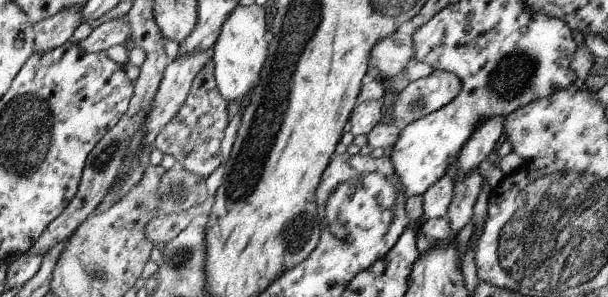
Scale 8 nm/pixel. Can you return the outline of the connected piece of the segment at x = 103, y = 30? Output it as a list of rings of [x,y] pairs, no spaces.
[[[126,16],[100,24],[91,34],[78,41],[78,46],[89,53],[107,51],[114,45],[122,45],[130,40],[131,26]]]

